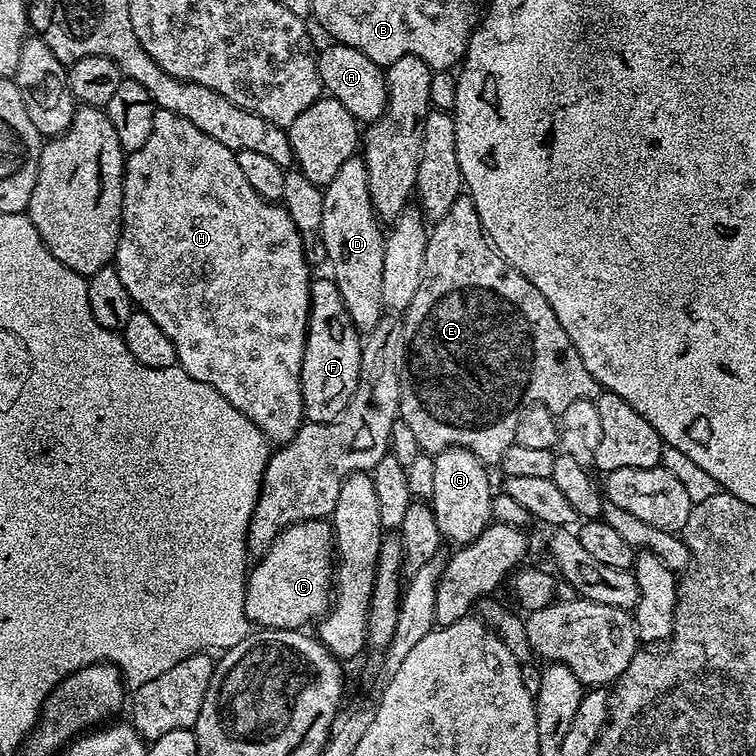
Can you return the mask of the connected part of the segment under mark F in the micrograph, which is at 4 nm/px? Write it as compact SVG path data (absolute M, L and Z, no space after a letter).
M317 275L310 288L310 310L308 311L308 333L306 346L302 354L302 374L300 389L304 403L304 419L310 424L329 424L334 422L346 410L350 398L360 381L362 366L362 333L354 326L346 306L342 302L342 294L338 290L331 275Z

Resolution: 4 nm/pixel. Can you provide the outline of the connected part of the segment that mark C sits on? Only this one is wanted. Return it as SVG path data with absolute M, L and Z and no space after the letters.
M327 519L307 520L281 528L272 545L251 565L244 586L244 618L260 628L303 629L304 624L319 621L334 599L334 537Z

